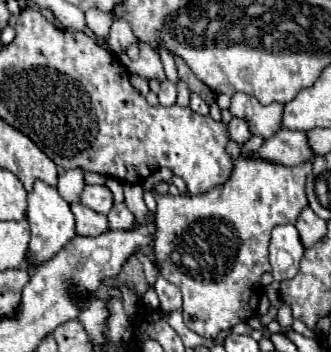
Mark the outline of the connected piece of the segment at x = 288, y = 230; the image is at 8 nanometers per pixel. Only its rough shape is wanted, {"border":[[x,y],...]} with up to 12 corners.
{"border":[[292,224],[272,230],[276,282],[296,276],[304,246]]}

